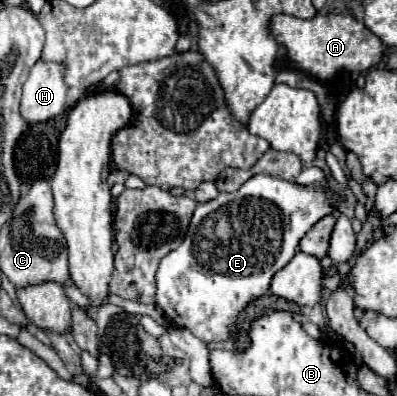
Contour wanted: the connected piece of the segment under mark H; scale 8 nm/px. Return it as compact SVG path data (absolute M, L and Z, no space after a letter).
M37 61L23 85L21 117L27 123L41 123L65 111L67 85L63 81L61 65L51 61Z

